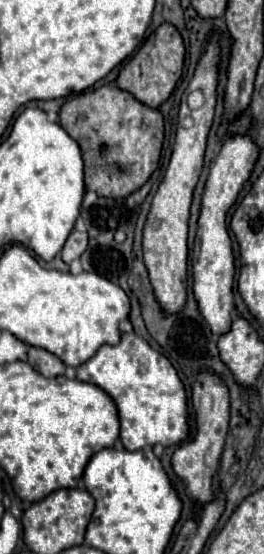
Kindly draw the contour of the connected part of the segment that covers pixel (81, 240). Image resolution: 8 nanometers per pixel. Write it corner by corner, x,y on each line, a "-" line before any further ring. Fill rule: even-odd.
72,231
64,249
62,249
62,259
64,263
70,263
74,259
78,259
88,247
88,233
82,233
82,231

